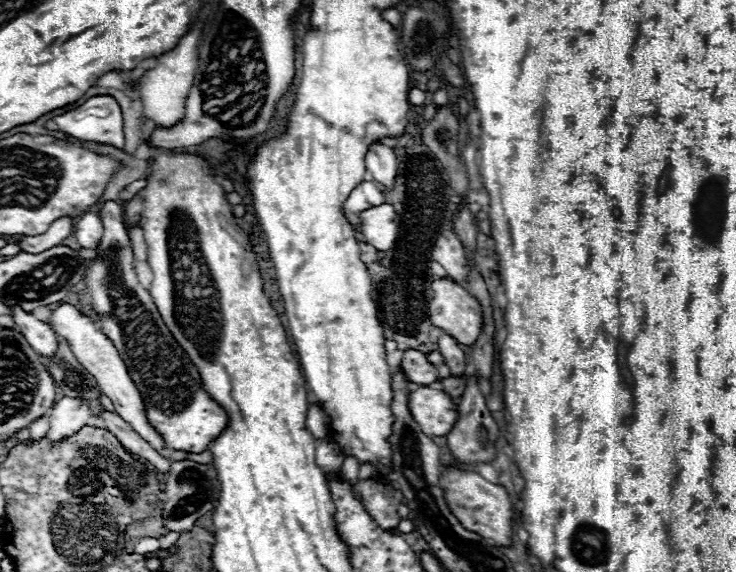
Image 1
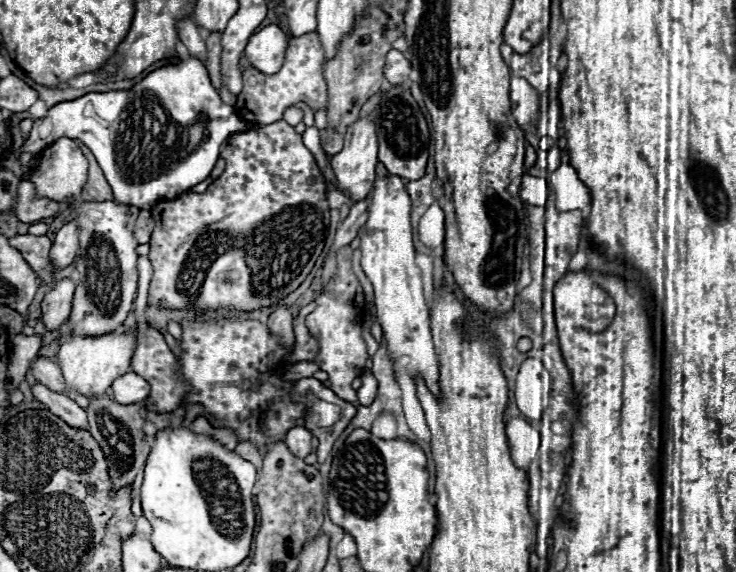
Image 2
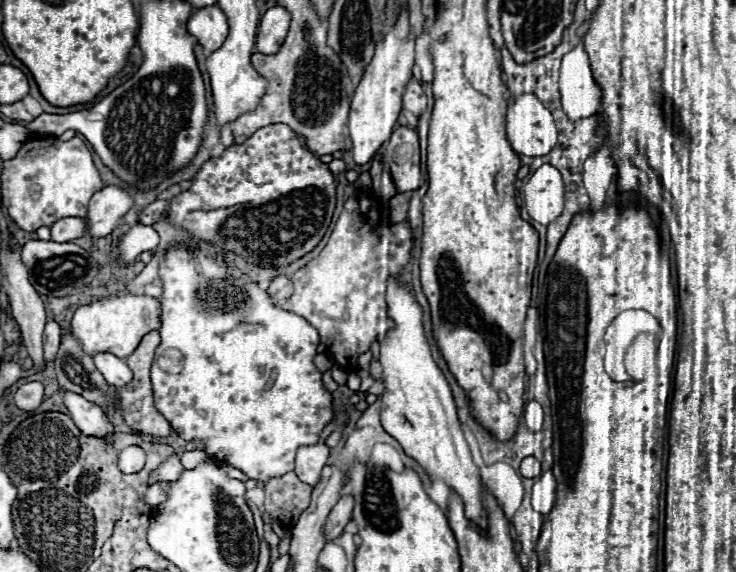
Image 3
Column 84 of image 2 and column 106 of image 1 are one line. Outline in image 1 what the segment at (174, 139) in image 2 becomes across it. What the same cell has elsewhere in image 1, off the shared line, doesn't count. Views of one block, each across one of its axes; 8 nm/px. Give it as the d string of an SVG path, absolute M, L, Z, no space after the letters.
M92 96L76 110L54 118L60 132L82 140L124 148L124 120L118 102L110 96Z

